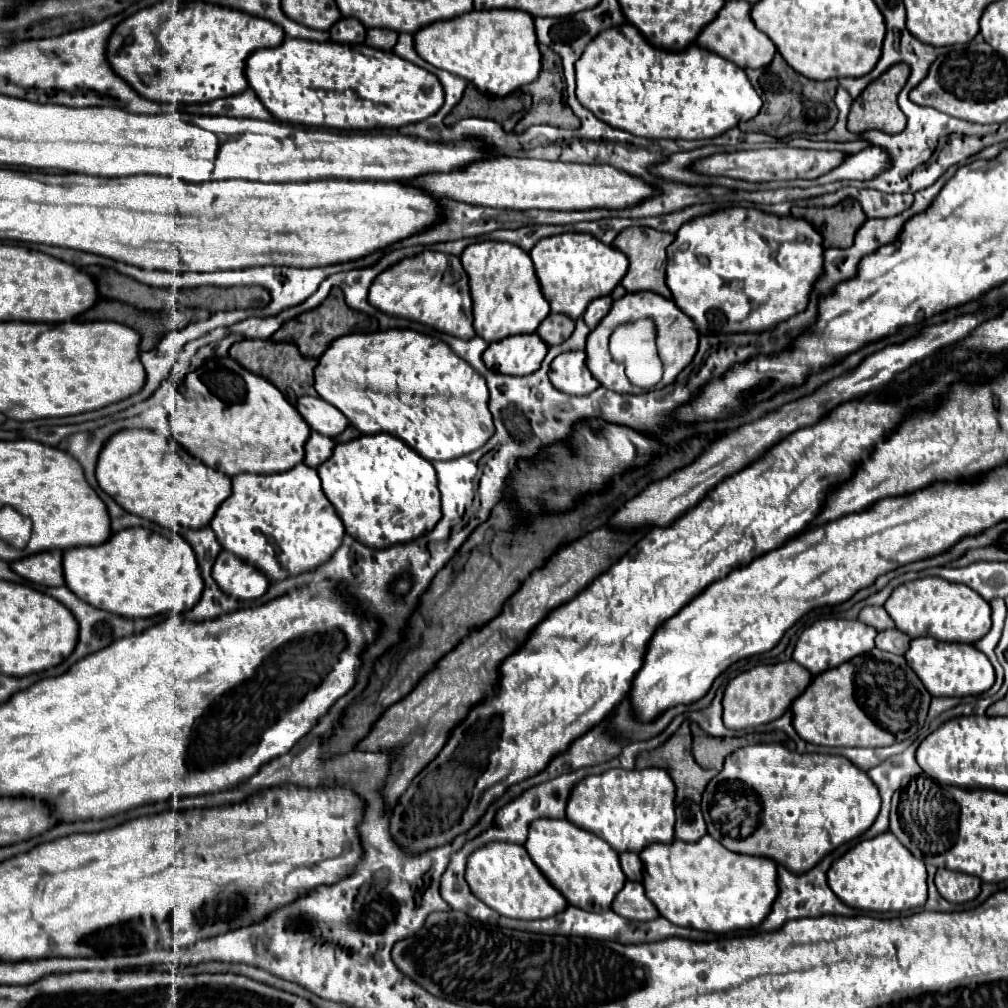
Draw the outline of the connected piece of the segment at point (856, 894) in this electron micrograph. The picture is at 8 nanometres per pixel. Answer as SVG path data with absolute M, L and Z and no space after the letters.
M892 832L862 840L838 858L828 870L830 890L850 908L868 912L910 910L926 902L926 866L916 860Z

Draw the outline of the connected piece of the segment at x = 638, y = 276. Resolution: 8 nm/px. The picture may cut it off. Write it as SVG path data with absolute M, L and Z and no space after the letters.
M626 228L622 230L616 240L614 246L626 254L626 258L630 260L630 268L628 274L622 278L622 286L626 288L626 292L638 292L638 290L652 290L664 298L672 298L664 278L666 278L666 246L672 244L674 234L668 232L658 232L652 228Z

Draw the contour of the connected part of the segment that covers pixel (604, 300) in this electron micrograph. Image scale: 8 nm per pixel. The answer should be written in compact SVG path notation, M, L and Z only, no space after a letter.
M600 296L600 298L596 298L596 300L592 300L592 302L588 304L582 320L586 322L588 328L594 328L594 326L602 320L602 316L608 314L610 306L612 306L612 298L610 298L610 296Z

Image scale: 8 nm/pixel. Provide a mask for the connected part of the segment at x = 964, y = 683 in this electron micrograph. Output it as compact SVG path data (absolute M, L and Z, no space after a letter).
M928 636L914 638L904 658L932 696L974 696L990 690L994 684L994 668L974 644L940 642Z

